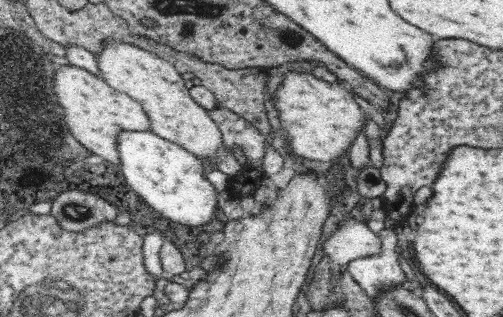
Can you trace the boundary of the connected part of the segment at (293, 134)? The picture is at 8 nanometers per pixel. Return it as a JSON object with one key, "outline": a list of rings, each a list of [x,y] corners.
{"outline":[[[288,70],[275,87],[272,98],[282,139],[289,151],[297,157],[326,164],[336,161],[345,149],[349,151],[366,116],[353,96],[354,92],[343,82],[329,82],[309,72]]]}

